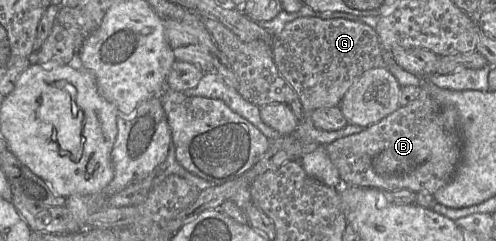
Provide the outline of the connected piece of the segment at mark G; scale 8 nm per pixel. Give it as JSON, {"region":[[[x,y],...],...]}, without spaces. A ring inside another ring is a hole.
{"region":[[[300,17],[287,23],[280,33],[274,34],[273,58],[280,75],[297,93],[304,111],[301,125],[307,125],[314,110],[338,106],[363,72],[383,66],[383,48],[376,30],[364,23],[342,18]]]}

